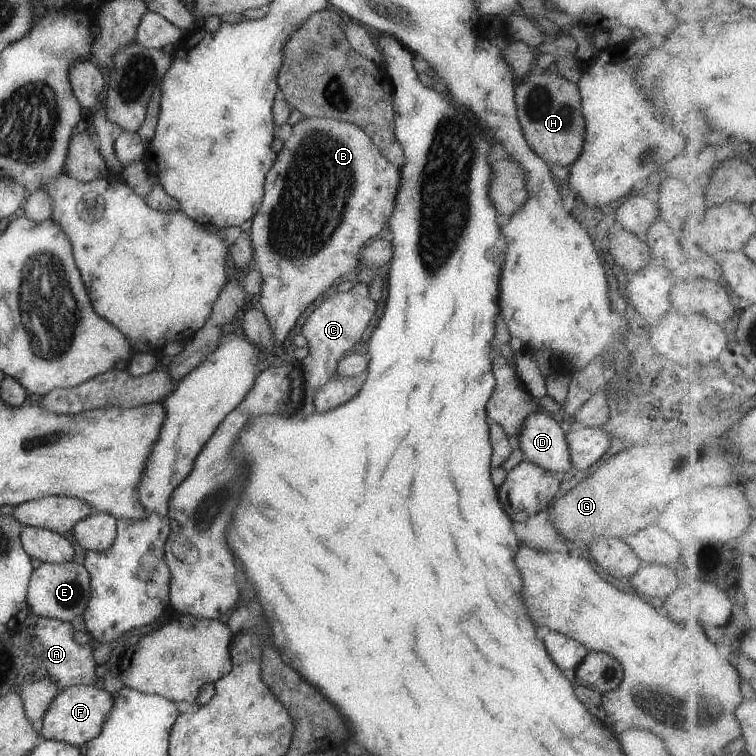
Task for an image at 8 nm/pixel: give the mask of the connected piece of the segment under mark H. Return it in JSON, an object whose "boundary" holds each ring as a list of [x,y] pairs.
{"boundary":[[[546,69],[539,74],[529,73],[514,86],[514,105],[525,140],[542,161],[568,167],[577,158],[584,139],[577,84]]]}

